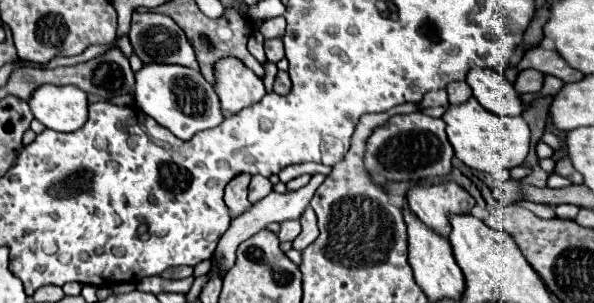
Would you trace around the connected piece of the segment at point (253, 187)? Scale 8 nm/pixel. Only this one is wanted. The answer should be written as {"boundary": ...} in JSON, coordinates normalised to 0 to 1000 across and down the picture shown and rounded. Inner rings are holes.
{"boundary":[[[424,581],[424,601],[421,601],[421,667],[434,667],[441,660],[444,647],[451,647],[458,634],[458,607],[451,587],[444,581]]]}

